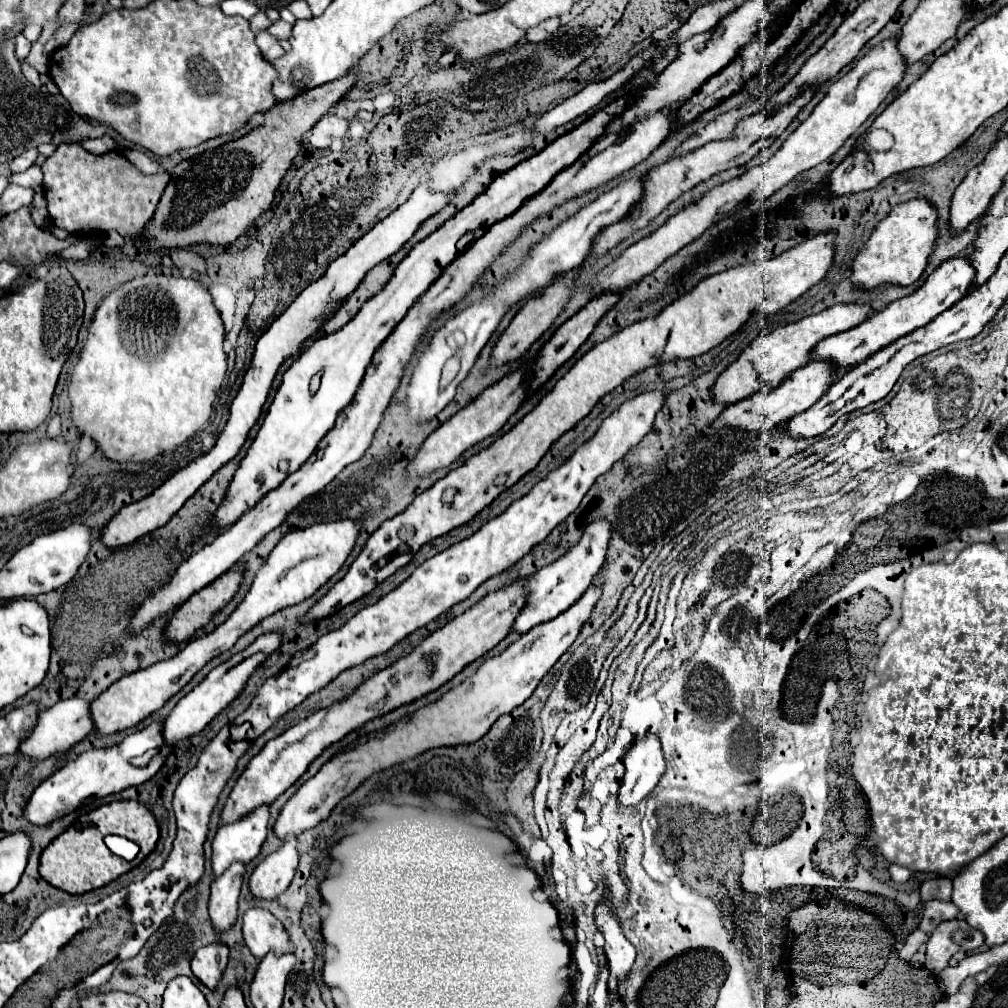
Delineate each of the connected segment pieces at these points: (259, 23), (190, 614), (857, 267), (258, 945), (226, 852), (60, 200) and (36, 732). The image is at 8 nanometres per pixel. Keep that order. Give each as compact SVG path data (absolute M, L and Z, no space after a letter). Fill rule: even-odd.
M258 12L258 14L254 14L254 16L250 18L250 30L252 30L254 34L258 34L260 30L266 30L270 24L272 24L272 22L266 18L264 12Z
M238 564L236 568L216 578L216 582L212 582L204 590L192 594L192 598L188 598L188 602L184 602L168 620L168 630L164 630L164 638L176 644L194 640L196 632L204 628L214 618L214 614L218 614L220 608L224 608L234 598L242 578L244 566Z
M914 198L910 202L898 204L892 212L880 220L852 260L852 286L860 290L874 290L880 284L890 286L910 286L914 284L926 268L926 258L930 256L936 240L936 208L926 198Z
M252 908L244 914L242 932L246 946L258 960L262 960L268 952L274 954L292 952L290 936L284 930L282 922L264 908Z
M260 806L252 814L240 818L234 824L220 826L212 842L212 872L220 876L234 860L248 864L258 856L262 842L268 834L270 806Z
M60 144L56 152L42 164L44 196L48 200L48 212L54 226L68 230L70 234L92 236L98 232L116 230L124 238L134 238L146 222L152 218L156 204L170 180L166 172L152 176L142 174L118 152L94 156L86 152L82 144Z
M82 698L60 700L52 708L44 710L44 712L38 712L36 726L32 728L32 732L28 732L28 738L24 738L24 742L20 742L20 754L24 754L26 758L36 760L36 762L46 760L54 754L68 752L72 746L82 742L90 734L90 730L92 730L90 702L86 702Z

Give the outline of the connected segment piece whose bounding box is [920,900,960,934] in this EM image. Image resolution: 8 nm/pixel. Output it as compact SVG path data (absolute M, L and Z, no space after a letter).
M932 900L924 906L924 914L922 914L922 922L920 922L920 930L924 930L926 934L930 934L940 922L944 920L952 920L958 916L960 910L956 910L956 906L952 902L944 902L944 900Z

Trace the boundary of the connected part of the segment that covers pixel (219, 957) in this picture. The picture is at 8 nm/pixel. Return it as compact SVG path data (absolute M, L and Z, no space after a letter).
M210 944L200 948L192 958L194 976L210 990L214 990L222 978L222 972L228 964L228 946Z

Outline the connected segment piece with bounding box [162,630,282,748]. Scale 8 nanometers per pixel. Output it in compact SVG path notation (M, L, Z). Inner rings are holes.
M274 630L268 634L262 634L262 638L256 638L256 642L252 642L252 646L248 646L248 650L244 650L242 654L234 654L228 662L216 666L216 670L212 670L204 682L200 682L198 686L194 686L192 692L188 692L184 698L180 698L180 702L174 706L174 710L162 720L162 736L166 746L174 748L178 742L188 740L192 736L196 736L198 732L204 730L204 726L208 722L214 720L216 714L220 714L228 704L232 704L240 692L246 688L248 678L254 674L254 670L272 654L280 648L282 644L282 632Z

